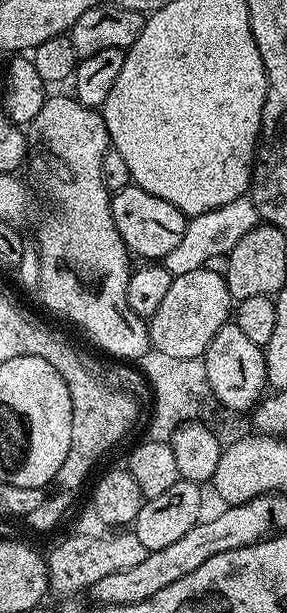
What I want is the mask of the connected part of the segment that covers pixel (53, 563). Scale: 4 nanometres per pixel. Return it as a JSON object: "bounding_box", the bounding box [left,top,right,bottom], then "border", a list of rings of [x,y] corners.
{"bounding_box":[46,531,147,597],"border":[[[119,531],[116,537],[90,537],[79,533],[76,537],[67,537],[51,554],[46,554],[47,584],[50,592],[71,597],[74,593],[86,594],[105,575],[114,575],[116,571],[130,571],[137,563],[147,558],[147,548],[137,539],[134,531]]]}

